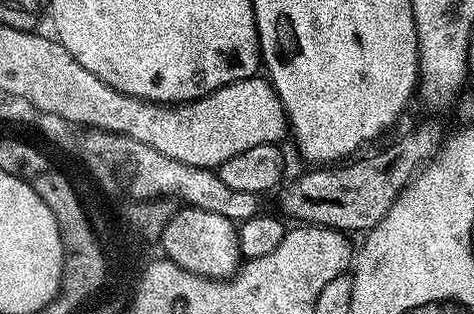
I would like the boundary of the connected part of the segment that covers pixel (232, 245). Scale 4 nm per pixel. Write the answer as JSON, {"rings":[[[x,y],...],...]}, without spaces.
{"rings":[[[184,206],[173,213],[172,219],[162,232],[159,245],[164,246],[167,261],[181,266],[186,272],[197,274],[203,278],[227,280],[239,271],[242,265],[242,255],[239,246],[240,232],[237,223],[226,216],[218,216],[218,212],[195,210],[192,206]]]}

